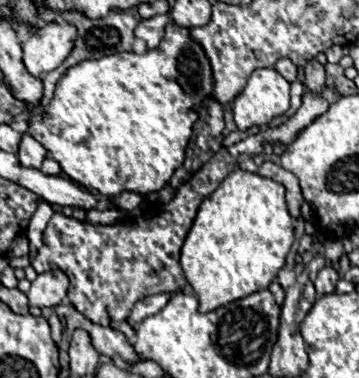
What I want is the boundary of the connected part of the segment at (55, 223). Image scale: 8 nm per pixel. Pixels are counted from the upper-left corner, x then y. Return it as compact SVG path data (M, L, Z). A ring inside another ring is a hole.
M304 93L302 107L280 127L264 129L258 135L244 139L232 149L222 147L214 153L186 183L182 183L174 195L174 199L158 211L150 211L148 215L132 217L128 221L112 223L112 225L94 225L88 221L78 221L74 217L66 217L64 213L54 213L44 231L44 245L38 249L32 259L34 271L60 269L70 279L68 299L70 303L92 323L112 325L118 321L126 321L134 303L154 295L154 293L176 293L186 285L186 277L180 267L180 247L192 227L196 211L204 197L208 197L222 179L236 169L242 161L252 157L256 151L262 153L262 143L284 143L288 145L304 127L308 127L318 115L328 109L328 101L318 93Z

